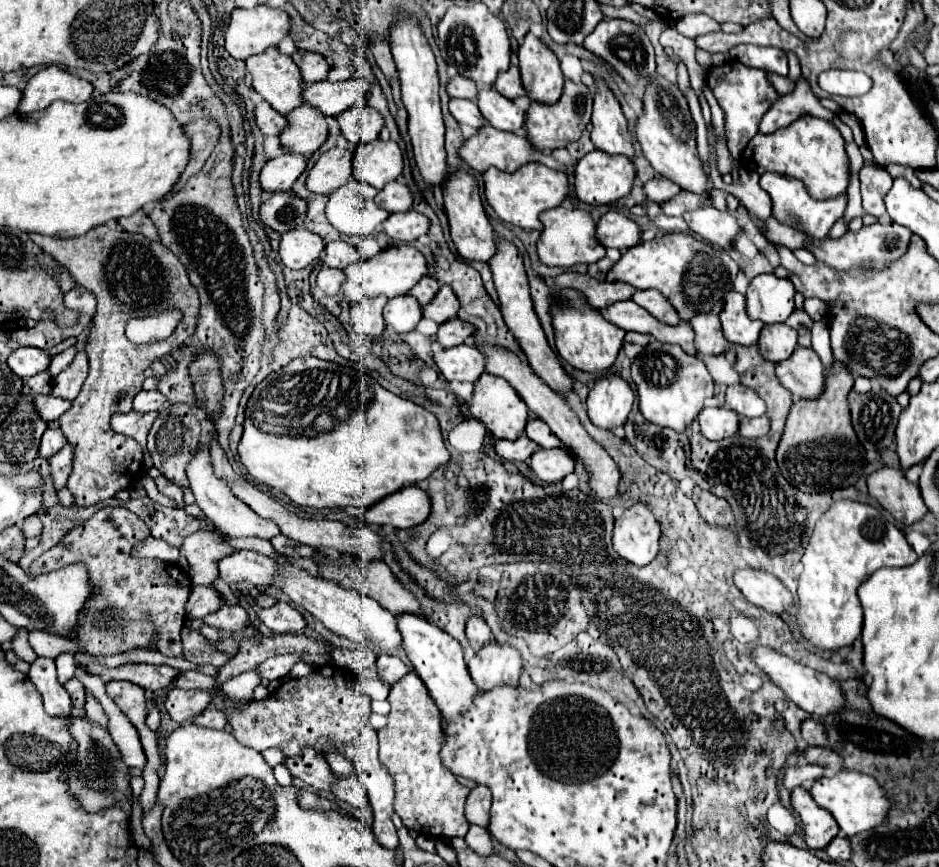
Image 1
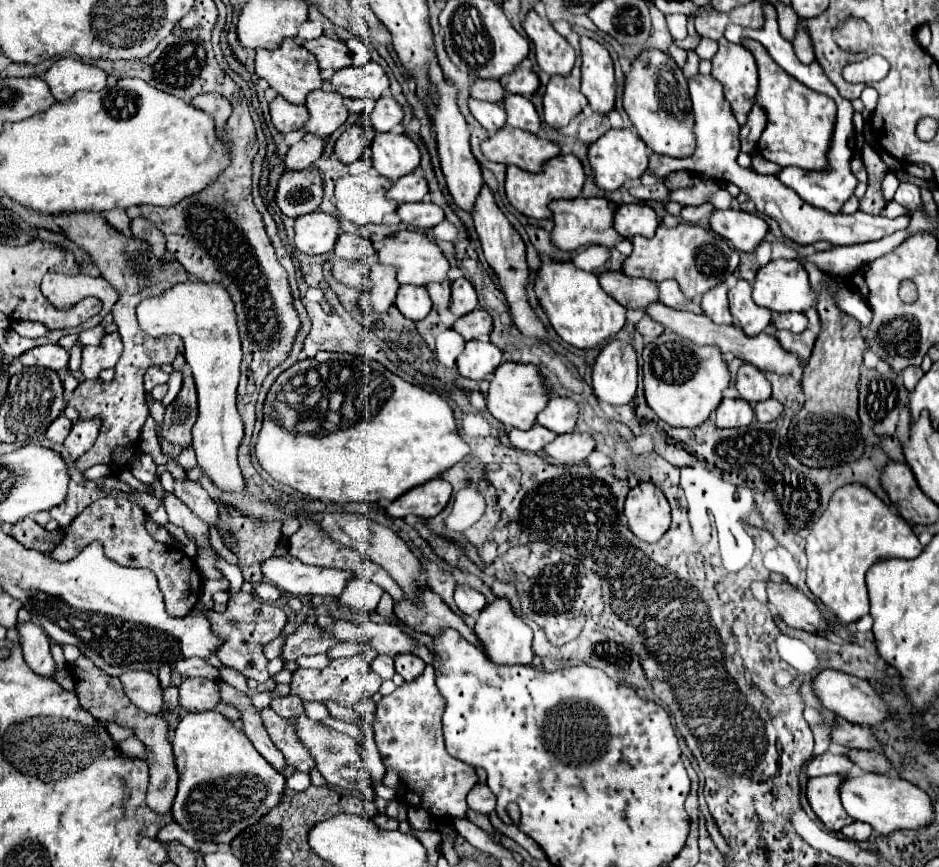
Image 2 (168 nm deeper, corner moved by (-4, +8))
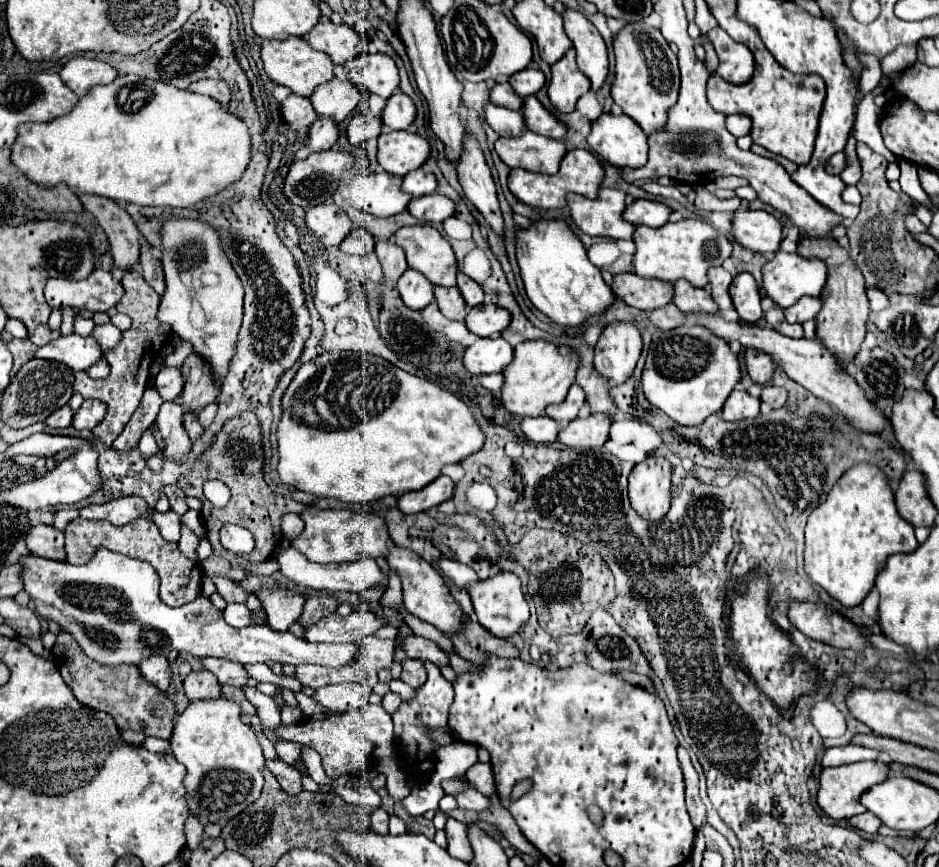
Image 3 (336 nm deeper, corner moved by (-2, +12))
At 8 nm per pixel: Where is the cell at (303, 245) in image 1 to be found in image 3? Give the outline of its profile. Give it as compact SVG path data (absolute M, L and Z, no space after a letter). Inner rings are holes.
M324 202L306 210L308 230L320 240L324 246L338 246L348 232L352 230L352 220L346 216L342 208L332 202Z

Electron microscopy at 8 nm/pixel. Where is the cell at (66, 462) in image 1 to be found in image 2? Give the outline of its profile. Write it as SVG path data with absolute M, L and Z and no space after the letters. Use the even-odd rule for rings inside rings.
M92 418L92 420L76 420L68 438L64 440L64 446L68 448L68 452L72 454L72 458L80 458L96 440L98 432L100 432L100 418Z

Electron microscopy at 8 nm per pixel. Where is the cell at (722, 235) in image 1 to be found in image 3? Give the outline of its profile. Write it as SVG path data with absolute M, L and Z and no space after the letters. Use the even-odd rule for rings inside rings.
M736 210L732 216L732 238L748 250L776 252L780 232L780 222L764 210Z

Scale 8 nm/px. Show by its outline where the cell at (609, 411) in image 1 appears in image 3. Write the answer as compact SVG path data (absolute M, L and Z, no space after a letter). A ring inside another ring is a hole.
M612 322L594 348L594 368L614 386L624 384L640 358L642 338L632 322Z

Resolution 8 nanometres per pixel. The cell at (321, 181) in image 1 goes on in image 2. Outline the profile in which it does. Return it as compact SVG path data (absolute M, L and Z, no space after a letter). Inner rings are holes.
M354 124L350 128L344 130L344 134L338 138L336 146L334 146L334 154L338 156L340 162L344 164L352 164L354 160L358 160L358 156L362 154L362 150L372 144L376 136L376 130L372 128L372 124Z

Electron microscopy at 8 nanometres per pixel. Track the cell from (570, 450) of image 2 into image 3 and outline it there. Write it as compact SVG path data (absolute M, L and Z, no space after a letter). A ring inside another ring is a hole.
M592 414L586 420L576 418L558 434L558 442L566 448L590 450L600 448L608 440L610 418L606 414Z

